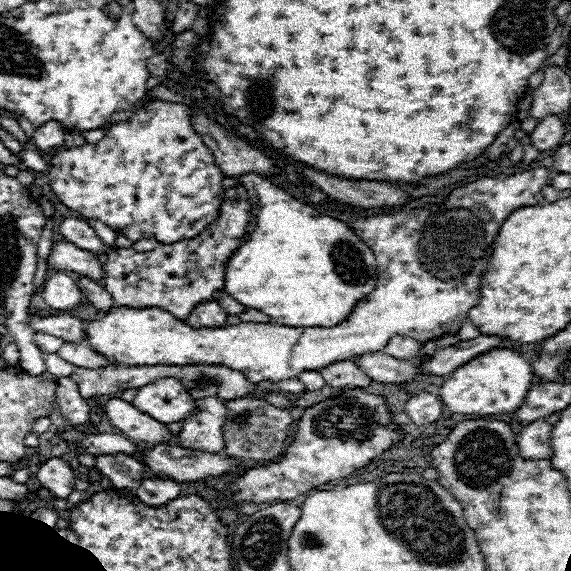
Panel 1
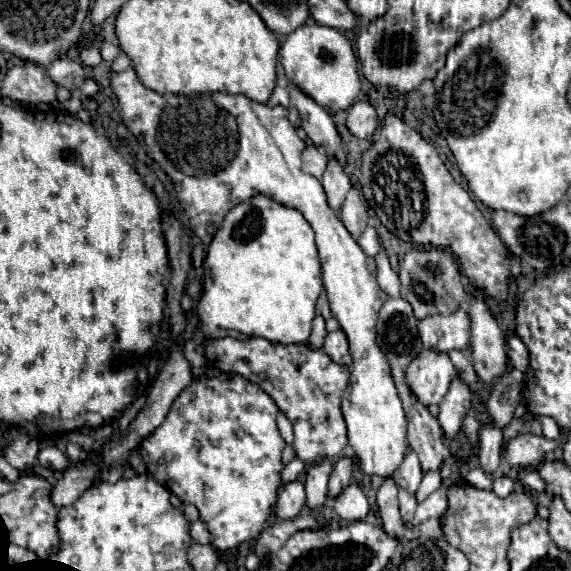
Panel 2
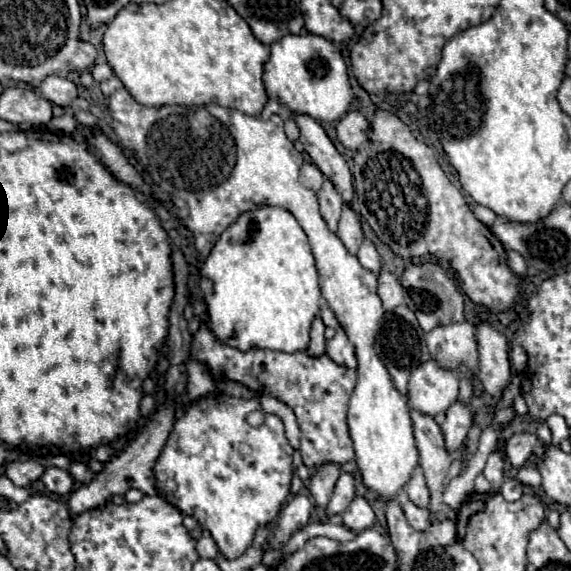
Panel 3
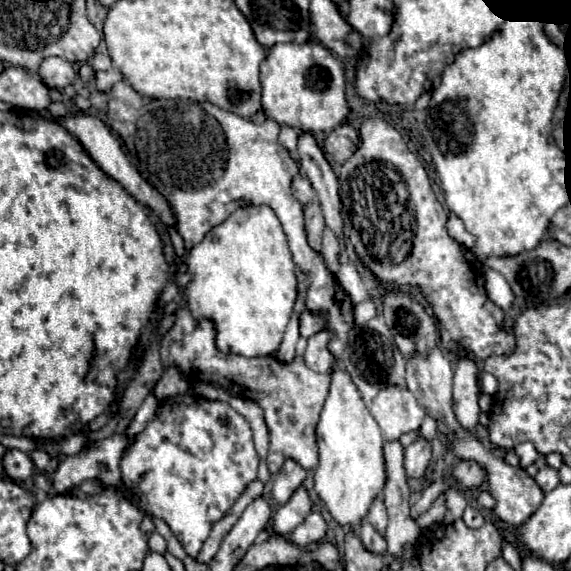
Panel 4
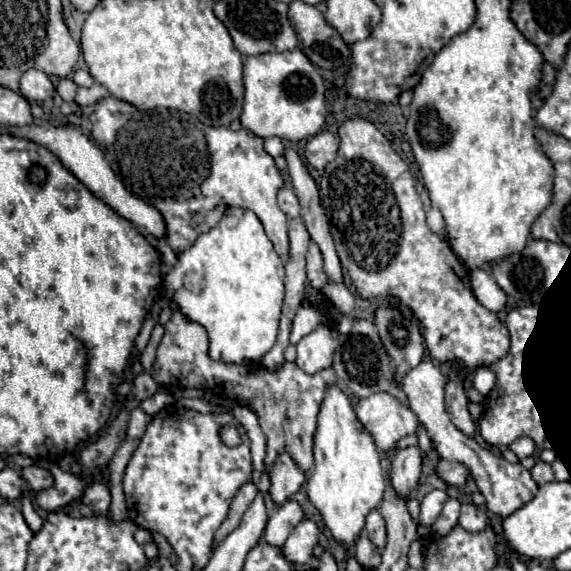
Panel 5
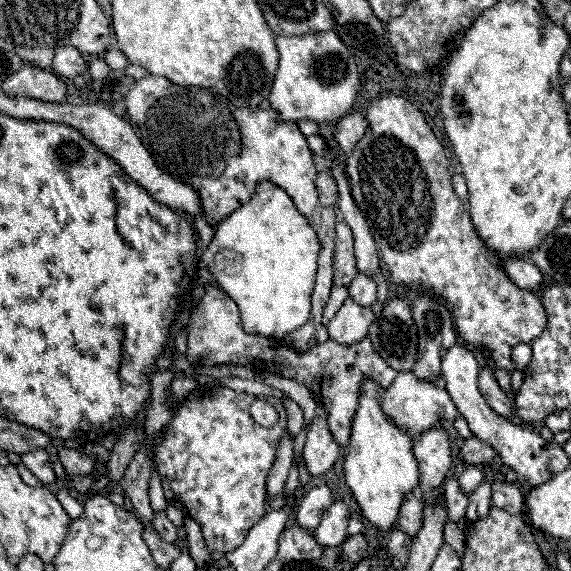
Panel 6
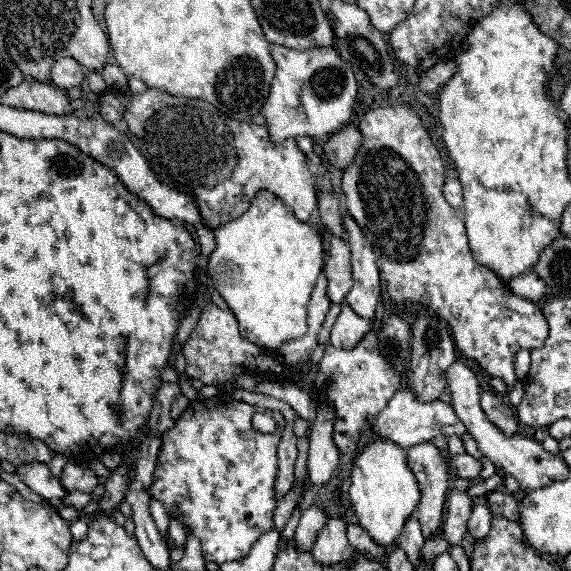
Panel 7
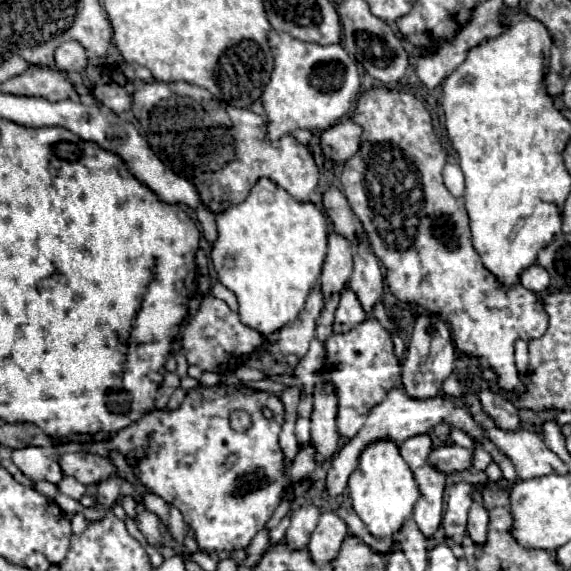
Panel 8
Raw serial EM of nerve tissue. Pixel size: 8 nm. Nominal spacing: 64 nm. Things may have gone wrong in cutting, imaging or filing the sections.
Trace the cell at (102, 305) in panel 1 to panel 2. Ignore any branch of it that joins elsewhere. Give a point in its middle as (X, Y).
(341, 477)

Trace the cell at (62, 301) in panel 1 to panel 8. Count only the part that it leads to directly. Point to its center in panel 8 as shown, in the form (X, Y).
(325, 543)

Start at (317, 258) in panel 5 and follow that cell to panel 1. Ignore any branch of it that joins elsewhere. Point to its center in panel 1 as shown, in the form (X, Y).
(345, 374)

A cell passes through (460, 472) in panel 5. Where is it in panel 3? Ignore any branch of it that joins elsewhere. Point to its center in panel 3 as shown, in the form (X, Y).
(518, 450)

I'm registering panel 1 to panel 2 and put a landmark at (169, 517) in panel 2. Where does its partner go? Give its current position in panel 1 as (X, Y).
(96, 109)

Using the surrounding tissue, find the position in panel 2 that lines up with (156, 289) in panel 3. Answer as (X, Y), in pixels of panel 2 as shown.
(156, 273)

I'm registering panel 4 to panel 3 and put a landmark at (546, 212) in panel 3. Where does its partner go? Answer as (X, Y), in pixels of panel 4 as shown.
(531, 240)

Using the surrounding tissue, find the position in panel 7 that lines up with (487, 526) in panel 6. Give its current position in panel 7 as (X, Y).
(488, 536)

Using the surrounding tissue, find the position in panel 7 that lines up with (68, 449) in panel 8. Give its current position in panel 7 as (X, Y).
(69, 462)

